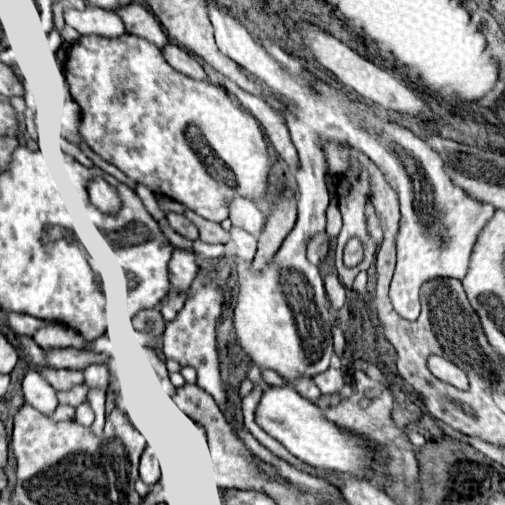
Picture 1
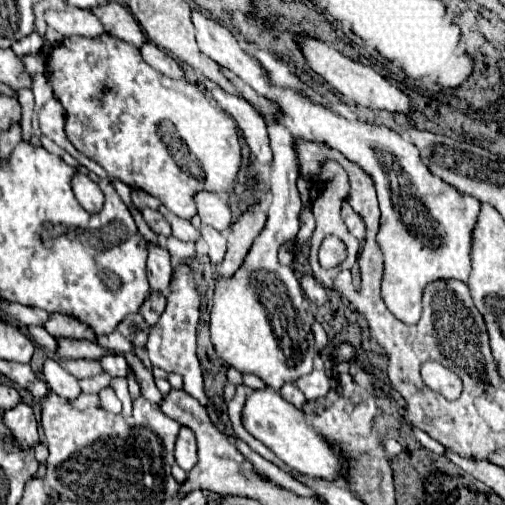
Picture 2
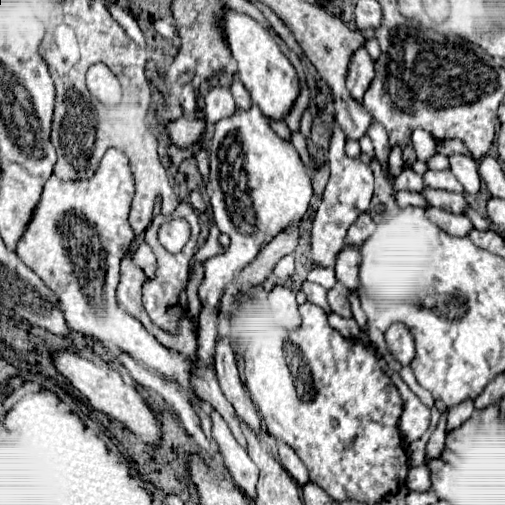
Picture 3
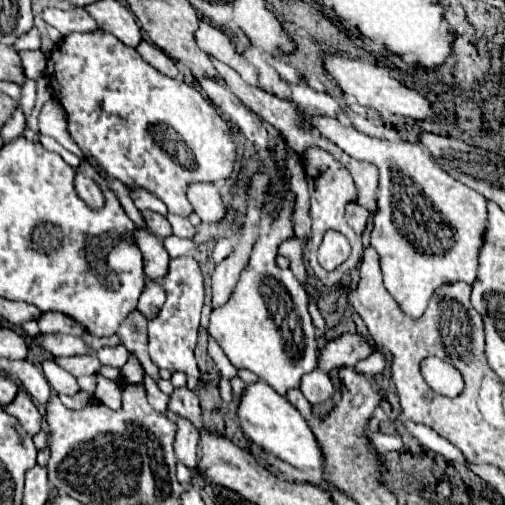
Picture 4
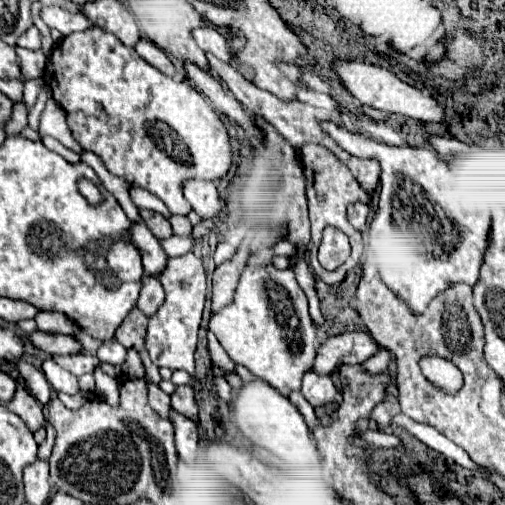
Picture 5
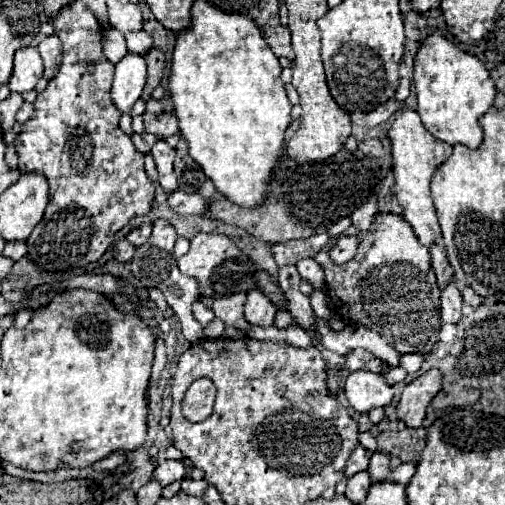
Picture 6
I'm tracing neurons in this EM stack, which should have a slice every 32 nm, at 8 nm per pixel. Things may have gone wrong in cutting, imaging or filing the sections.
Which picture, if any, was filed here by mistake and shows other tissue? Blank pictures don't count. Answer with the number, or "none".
6

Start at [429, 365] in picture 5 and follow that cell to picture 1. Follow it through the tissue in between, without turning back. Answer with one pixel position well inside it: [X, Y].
[449, 373]

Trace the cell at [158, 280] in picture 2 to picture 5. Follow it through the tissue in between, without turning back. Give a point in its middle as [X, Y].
[155, 259]

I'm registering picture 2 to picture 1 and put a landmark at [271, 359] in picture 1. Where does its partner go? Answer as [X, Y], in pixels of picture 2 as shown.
[251, 362]

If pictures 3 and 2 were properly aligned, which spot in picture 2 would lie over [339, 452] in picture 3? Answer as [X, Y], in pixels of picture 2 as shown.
[113, 80]

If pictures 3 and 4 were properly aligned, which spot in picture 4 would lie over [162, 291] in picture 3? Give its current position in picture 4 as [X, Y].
[333, 191]

